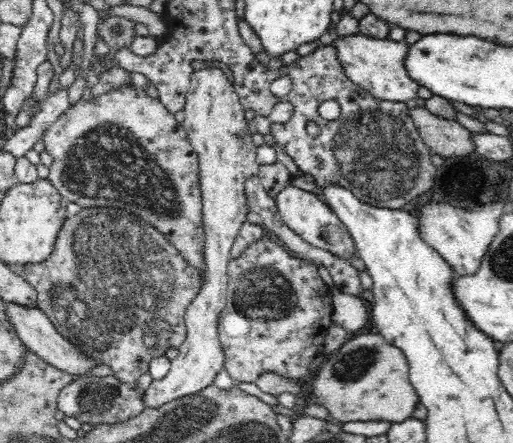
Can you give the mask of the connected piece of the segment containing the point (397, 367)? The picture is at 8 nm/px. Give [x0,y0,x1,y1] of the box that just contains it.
[306,333,419,423]

